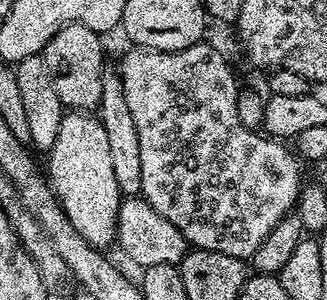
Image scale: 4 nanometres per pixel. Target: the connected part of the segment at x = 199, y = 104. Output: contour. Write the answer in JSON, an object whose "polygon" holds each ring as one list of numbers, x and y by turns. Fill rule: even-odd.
{"polygon":[[208,42,191,46,187,50,178,52,151,52,148,50,132,50,119,63,123,94,127,94,127,110,131,110,131,118,135,118,135,130,139,130,139,162,141,163,141,196,167,222,179,226,193,248,211,250,219,254,231,254,235,258,248,261,263,246,263,238,275,230,275,226,283,217,290,215,296,209,297,200,301,197,303,179,301,180,302,161,292,151,284,148,282,141,270,138,260,131,243,126,237,109,237,94,239,83,233,77,233,68,225,61,225,56,217,48,212,48]]}

